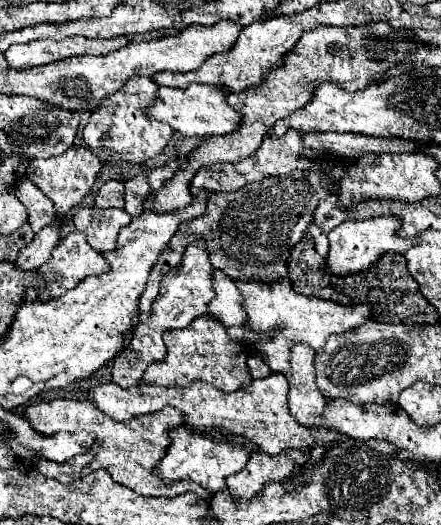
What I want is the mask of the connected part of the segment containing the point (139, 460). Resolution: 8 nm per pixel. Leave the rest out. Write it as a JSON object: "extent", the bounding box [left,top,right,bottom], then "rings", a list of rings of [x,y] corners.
{"extent":[24,400,210,500],"rings":[[[50,400],[50,402],[38,402],[32,404],[24,410],[24,416],[28,422],[32,422],[32,428],[36,428],[36,432],[44,434],[44,436],[54,436],[60,430],[68,430],[68,432],[76,432],[76,430],[88,430],[96,434],[96,442],[92,444],[92,448],[80,456],[74,456],[70,462],[62,462],[56,464],[52,460],[40,460],[40,456],[36,456],[36,460],[32,460],[32,466],[48,478],[58,480],[60,484],[72,484],[76,480],[80,480],[82,476],[90,474],[92,470],[98,468],[108,468],[110,476],[116,478],[118,484],[124,484],[126,488],[132,488],[136,494],[142,496],[166,496],[172,498],[176,494],[182,492],[198,492],[202,498],[210,500],[210,496],[206,494],[206,490],[202,490],[198,484],[190,484],[190,482],[176,482],[176,484],[164,484],[158,478],[152,476],[152,468],[160,462],[160,458],[166,452],[166,446],[170,444],[168,440],[168,430],[170,428],[178,428],[184,418],[182,412],[172,408],[172,406],[164,406],[160,412],[152,412],[148,416],[136,416],[136,420],[128,420],[128,422],[116,422],[110,416],[102,414],[92,402],[84,400]]]}

